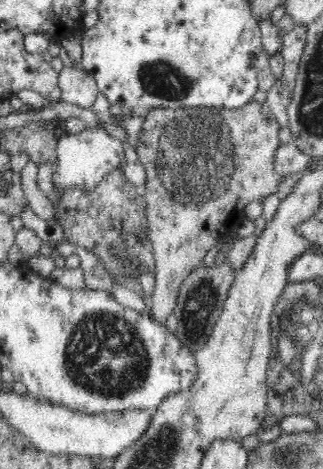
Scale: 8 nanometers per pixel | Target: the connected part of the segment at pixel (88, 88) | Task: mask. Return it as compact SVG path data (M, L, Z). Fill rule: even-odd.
M80 64L76 67L64 66L59 73L60 100L91 108L99 89L96 80Z

